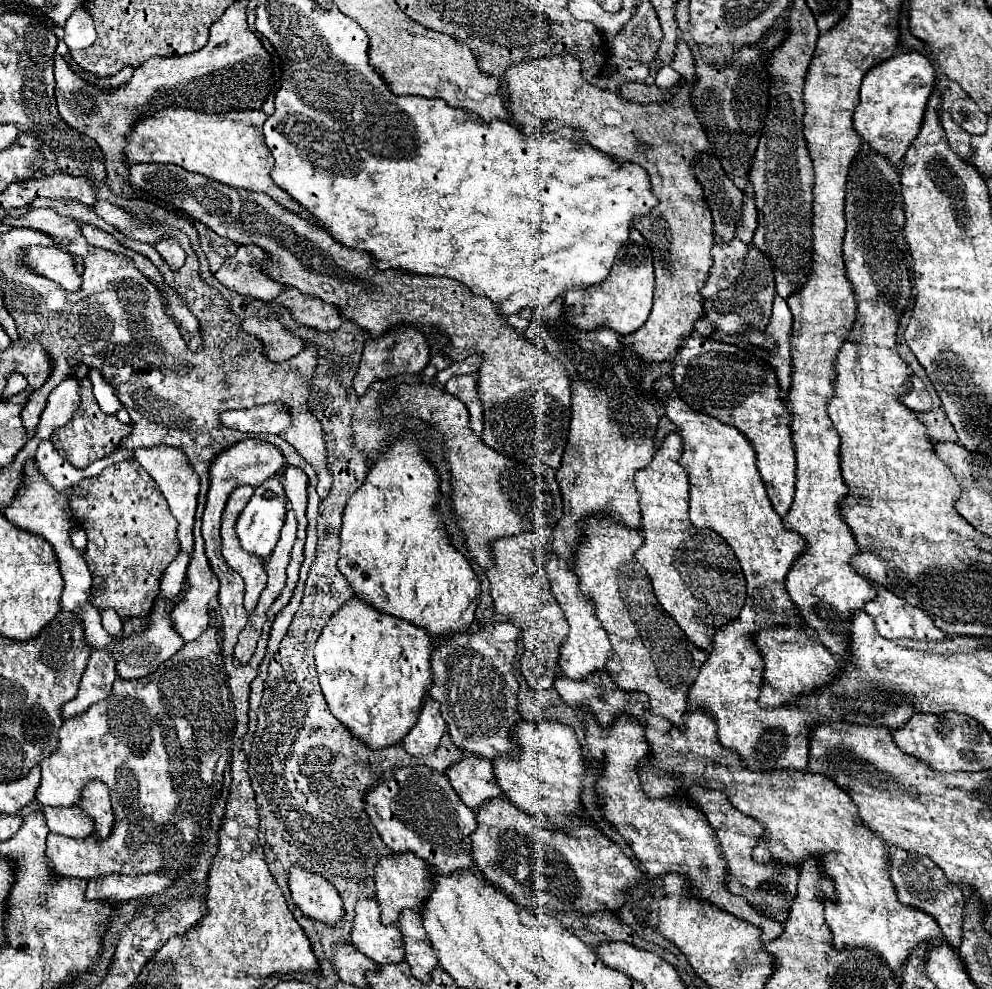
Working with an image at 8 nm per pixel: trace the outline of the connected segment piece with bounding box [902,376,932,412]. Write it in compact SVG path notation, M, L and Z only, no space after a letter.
M912 376L910 382L912 382L912 392L906 394L906 396L902 398L902 402L904 402L908 408L916 410L916 412L926 412L926 410L932 406L932 398L930 398L930 394L926 392L926 386L922 384L922 380L920 380L918 376Z

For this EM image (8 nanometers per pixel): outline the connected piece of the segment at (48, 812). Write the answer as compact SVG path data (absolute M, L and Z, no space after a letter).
M78 806L71 807L43 807L48 828L51 832L58 832L62 836L72 838L86 838L90 836L92 822L82 814Z

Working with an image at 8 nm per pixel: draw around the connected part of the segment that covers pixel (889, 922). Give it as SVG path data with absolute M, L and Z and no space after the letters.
M608 672L594 674L590 682L570 682L570 678L562 678L562 674L558 674L554 688L566 704L590 708L602 726L610 726L614 714L618 712L628 712L642 724L648 720L644 730L654 754L648 764L640 768L642 788L648 798L666 798L678 792L680 786L690 784L726 790L726 796L734 808L766 826L768 836L754 848L754 860L758 864L774 868L778 864L772 860L780 858L786 866L796 866L808 856L822 858L826 864L826 876L834 882L838 894L838 902L824 904L826 922L832 930L836 948L872 948L892 972L898 972L908 960L912 948L920 942L944 938L932 916L898 902L890 880L888 848L880 846L880 838L864 828L852 798L848 798L840 786L834 786L834 780L806 770L750 772L734 750L720 744L716 720L708 716L706 710L688 710L680 730L670 720L644 710L644 706L648 706L646 694L618 690Z

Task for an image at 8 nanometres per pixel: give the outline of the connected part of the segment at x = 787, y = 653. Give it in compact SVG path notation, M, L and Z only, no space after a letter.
M776 626L770 630L758 632L754 642L760 648L764 662L766 662L764 686L762 686L762 694L760 694L762 708L788 706L794 702L794 698L800 698L806 692L812 692L814 686L828 684L840 672L838 660L814 638L816 636L810 628L796 630L792 626Z

